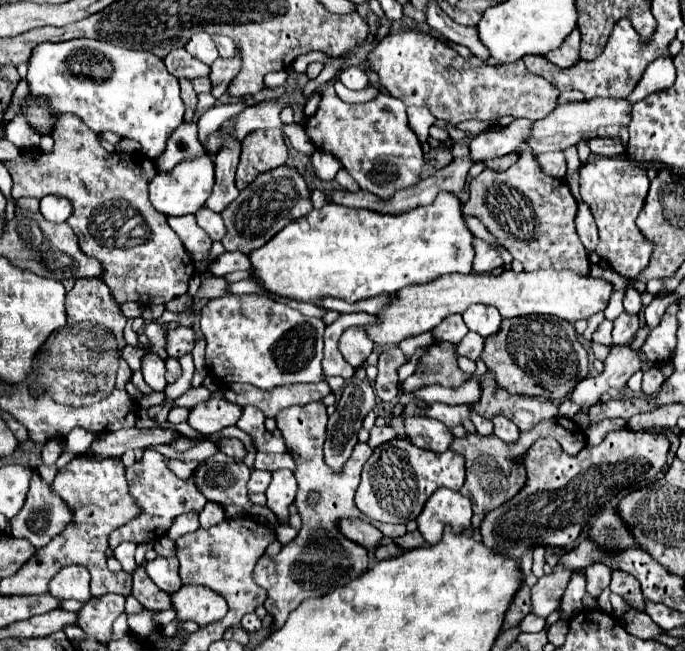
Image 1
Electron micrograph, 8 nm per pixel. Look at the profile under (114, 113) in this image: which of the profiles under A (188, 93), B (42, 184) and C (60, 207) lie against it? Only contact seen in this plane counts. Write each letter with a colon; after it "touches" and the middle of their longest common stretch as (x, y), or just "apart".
A: touches (180, 94)
B: touches (81, 120)
C: apart

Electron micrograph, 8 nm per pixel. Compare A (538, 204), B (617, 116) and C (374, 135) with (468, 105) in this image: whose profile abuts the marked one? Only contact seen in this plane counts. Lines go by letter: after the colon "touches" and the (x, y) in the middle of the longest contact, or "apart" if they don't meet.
A: apart
B: touches (545, 116)
C: touches (395, 97)

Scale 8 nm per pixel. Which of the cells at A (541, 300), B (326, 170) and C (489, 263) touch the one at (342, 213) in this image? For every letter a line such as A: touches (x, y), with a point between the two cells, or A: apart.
A: touches (430, 281)
B: apart
C: touches (474, 253)

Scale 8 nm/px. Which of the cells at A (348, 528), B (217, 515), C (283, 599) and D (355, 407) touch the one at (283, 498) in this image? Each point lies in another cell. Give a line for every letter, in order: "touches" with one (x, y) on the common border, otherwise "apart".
A: apart
B: apart
C: touches (296, 486)
D: apart

